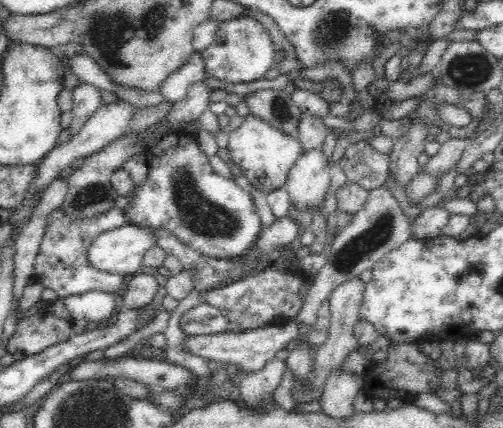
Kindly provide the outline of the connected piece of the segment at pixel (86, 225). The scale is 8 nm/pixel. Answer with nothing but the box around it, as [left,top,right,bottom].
[32,208,127,297]

